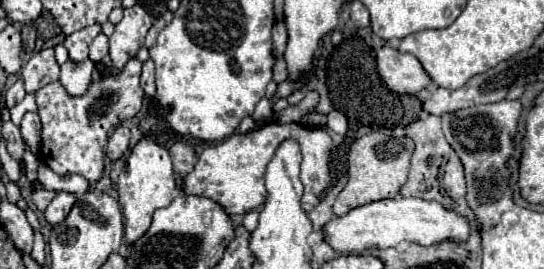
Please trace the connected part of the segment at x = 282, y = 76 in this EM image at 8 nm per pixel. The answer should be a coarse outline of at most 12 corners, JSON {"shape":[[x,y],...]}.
{"shape":[[283,56],[276,57],[273,80],[278,84],[288,78]]}

